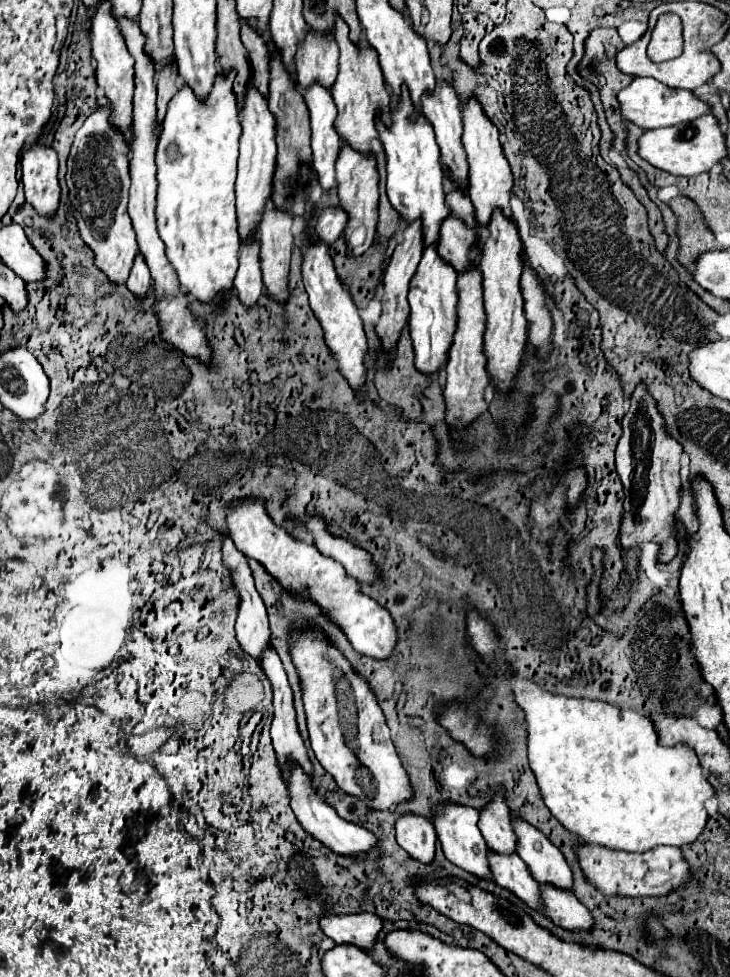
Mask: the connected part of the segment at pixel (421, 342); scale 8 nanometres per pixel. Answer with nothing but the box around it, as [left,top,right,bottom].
[409,247,457,375]

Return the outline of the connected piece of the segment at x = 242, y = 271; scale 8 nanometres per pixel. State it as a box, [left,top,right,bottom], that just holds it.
[235,243,263,307]

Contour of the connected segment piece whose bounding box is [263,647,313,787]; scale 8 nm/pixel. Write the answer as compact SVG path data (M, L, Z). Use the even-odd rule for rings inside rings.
M267 649L263 653L263 671L267 675L267 679L271 681L273 685L273 707L275 707L275 717L273 717L273 723L271 723L271 739L273 739L273 749L275 749L275 755L277 755L277 767L279 767L279 773L283 777L283 783L289 787L289 781L291 781L291 771L295 771L295 767L301 767L303 773L313 773L313 765L309 761L309 755L307 755L307 749L305 749L305 743L303 743L303 737L299 735L299 729L297 729L297 721L295 721L295 707L293 707L293 691L291 691L291 685L287 681L287 673L281 665L281 659L279 655L275 653L275 649Z

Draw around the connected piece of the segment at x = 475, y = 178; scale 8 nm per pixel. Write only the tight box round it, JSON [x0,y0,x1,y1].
[463,99,513,229]

